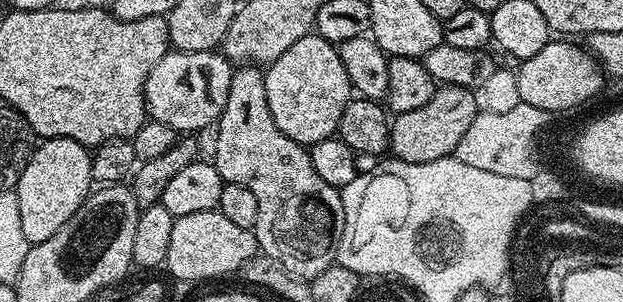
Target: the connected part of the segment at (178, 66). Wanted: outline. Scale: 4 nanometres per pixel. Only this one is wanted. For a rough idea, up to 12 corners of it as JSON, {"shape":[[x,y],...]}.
{"shape":[[170,50],[150,70],[151,119],[178,134],[219,121],[234,68]]}

